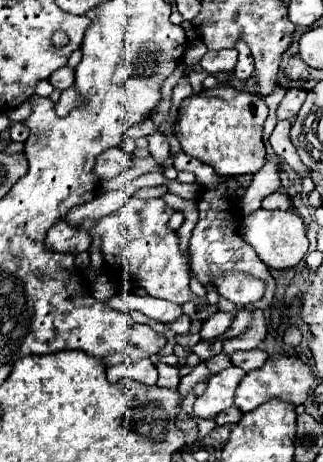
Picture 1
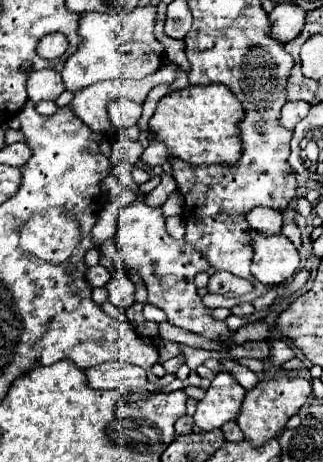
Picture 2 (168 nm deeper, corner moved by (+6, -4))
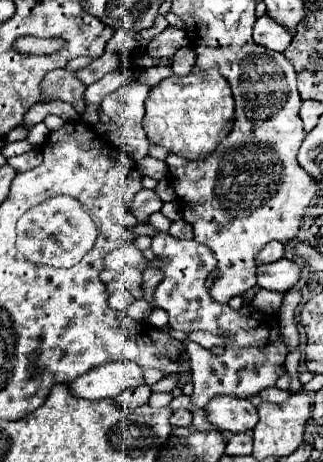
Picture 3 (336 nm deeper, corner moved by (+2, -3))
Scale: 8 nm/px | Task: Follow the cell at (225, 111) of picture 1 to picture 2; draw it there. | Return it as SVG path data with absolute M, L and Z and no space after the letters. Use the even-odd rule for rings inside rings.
M222 84L190 86L160 98L158 108L150 120L150 130L156 140L164 140L170 152L192 164L236 164L242 158L240 122L244 120L244 108L236 94Z

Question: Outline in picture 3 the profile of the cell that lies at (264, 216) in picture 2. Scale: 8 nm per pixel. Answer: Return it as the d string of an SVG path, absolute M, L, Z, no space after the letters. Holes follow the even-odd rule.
M270 241L268 245L264 245L264 249L260 249L260 253L256 255L256 263L264 265L264 263L272 263L284 257L284 245L278 241Z

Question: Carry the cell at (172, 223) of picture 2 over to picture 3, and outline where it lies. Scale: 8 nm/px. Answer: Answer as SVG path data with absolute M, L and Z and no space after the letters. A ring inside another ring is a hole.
M176 221L170 227L170 235L172 237L184 237L184 239L192 239L192 225L188 225L186 221Z

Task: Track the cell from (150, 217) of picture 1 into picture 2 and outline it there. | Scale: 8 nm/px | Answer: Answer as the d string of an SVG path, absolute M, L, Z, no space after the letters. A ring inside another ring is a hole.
M134 200L130 206L122 208L118 218L116 232L120 254L126 262L128 274L138 274L148 288L148 302L162 308L168 316L168 322L200 334L204 338L222 338L226 340L230 330L224 322L216 322L210 310L202 304L202 298L194 286L194 276L208 270L208 262L202 252L194 250L184 240L174 240L164 228L164 214L160 208L152 208L142 200Z

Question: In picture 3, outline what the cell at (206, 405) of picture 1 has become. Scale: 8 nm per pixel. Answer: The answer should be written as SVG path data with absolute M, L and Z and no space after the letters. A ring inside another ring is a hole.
M214 397L206 409L208 421L214 427L226 429L230 433L248 433L256 427L258 411L250 401L236 397Z

